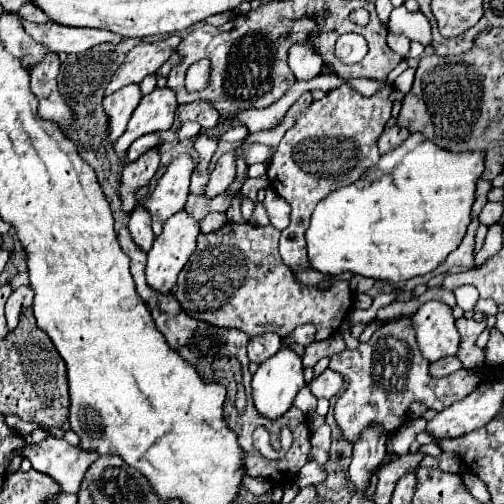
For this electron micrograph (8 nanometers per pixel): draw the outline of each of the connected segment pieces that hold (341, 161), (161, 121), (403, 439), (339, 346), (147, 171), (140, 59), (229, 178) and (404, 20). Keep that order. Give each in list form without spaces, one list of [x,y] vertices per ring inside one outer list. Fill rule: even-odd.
[[[342,84],[330,90],[322,100],[312,102],[280,140],[266,174],[270,186],[292,206],[290,226],[282,230],[280,238],[280,254],[290,268],[308,266],[304,234],[316,204],[332,190],[352,184],[378,162],[380,152],[376,142],[392,112],[392,92],[394,86],[384,84],[376,94],[362,96],[352,86]]]
[[[156,88],[152,94],[144,96],[130,118],[126,132],[114,142],[118,160],[120,162],[126,160],[126,152],[136,138],[150,132],[168,130],[174,122],[176,108],[178,108],[176,94],[170,88]]]
[[[415,418],[408,426],[402,426],[388,434],[386,450],[398,455],[409,452],[410,445],[415,441],[418,432],[425,431],[427,421],[424,418]]]
[[[334,336],[334,346],[330,346],[328,340],[312,342],[310,346],[306,346],[306,354],[304,354],[302,362],[304,362],[306,368],[312,368],[320,358],[330,358],[330,356],[342,352],[342,350],[346,350],[342,336]]]
[[[154,148],[146,154],[142,154],[142,158],[138,158],[136,162],[130,162],[122,174],[120,174],[120,188],[118,188],[118,196],[122,200],[122,212],[124,214],[132,214],[138,200],[136,200],[136,190],[146,186],[152,176],[156,174],[160,164],[160,152]]]
[[[168,36],[154,44],[148,44],[148,42],[136,44],[128,52],[126,62],[116,70],[110,84],[106,86],[106,96],[114,94],[116,90],[128,84],[140,84],[146,76],[154,74],[172,56],[172,52],[178,46],[178,40],[180,40],[178,36]]]
[[[230,150],[228,154],[220,156],[212,174],[210,174],[210,180],[208,184],[204,186],[204,196],[206,198],[214,198],[222,192],[226,192],[226,188],[234,182],[236,178],[236,156],[234,156],[234,150]]]
[[[404,6],[392,10],[388,30],[394,34],[404,34],[410,40],[416,40],[424,46],[428,46],[432,40],[432,26],[430,26],[428,18],[422,12],[412,14]]]

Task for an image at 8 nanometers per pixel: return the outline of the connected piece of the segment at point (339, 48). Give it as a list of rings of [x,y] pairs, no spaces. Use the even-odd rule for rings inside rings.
[[[342,34],[336,42],[336,56],[344,64],[356,64],[366,56],[366,40],[360,34]]]

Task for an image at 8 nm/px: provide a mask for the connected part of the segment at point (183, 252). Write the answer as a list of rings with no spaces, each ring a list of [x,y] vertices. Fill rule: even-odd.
[[[180,210],[178,214],[174,214],[170,220],[166,220],[162,234],[154,240],[152,250],[148,252],[148,262],[146,262],[146,282],[152,290],[162,292],[162,294],[170,294],[174,288],[174,282],[178,278],[178,272],[182,270],[182,266],[188,262],[190,254],[196,248],[196,238],[200,234],[198,222],[194,222],[194,218],[190,218],[184,210]]]

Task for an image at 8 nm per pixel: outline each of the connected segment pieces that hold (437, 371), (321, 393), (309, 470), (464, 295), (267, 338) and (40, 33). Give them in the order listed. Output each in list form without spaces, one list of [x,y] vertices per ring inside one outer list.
[[[448,356],[448,358],[442,358],[442,360],[436,360],[434,364],[430,364],[430,376],[438,376],[438,378],[444,378],[444,376],[450,376],[454,374],[456,370],[462,368],[462,362],[458,356]]]
[[[328,368],[324,374],[314,378],[308,386],[316,398],[334,398],[342,390],[344,378],[338,372]]]
[[[308,462],[308,466],[304,466],[296,476],[296,484],[300,488],[310,486],[310,484],[320,484],[324,480],[326,480],[326,468],[320,466],[318,462]]]
[[[460,286],[454,290],[456,294],[456,304],[462,308],[462,310],[472,310],[476,300],[480,298],[478,296],[478,290],[474,286]]]
[[[272,332],[264,334],[264,336],[258,336],[258,338],[252,338],[250,344],[248,344],[250,362],[262,364],[264,360],[268,360],[270,356],[274,356],[280,350],[280,344],[282,344],[282,338],[278,338]]]
[[[24,22],[26,32],[40,44],[44,44],[52,52],[66,52],[66,54],[82,54],[90,50],[92,46],[110,42],[110,44],[120,44],[124,38],[114,32],[106,30],[96,30],[96,28],[70,28],[70,26],[58,26],[56,22],[46,22],[46,24],[32,24]]]

